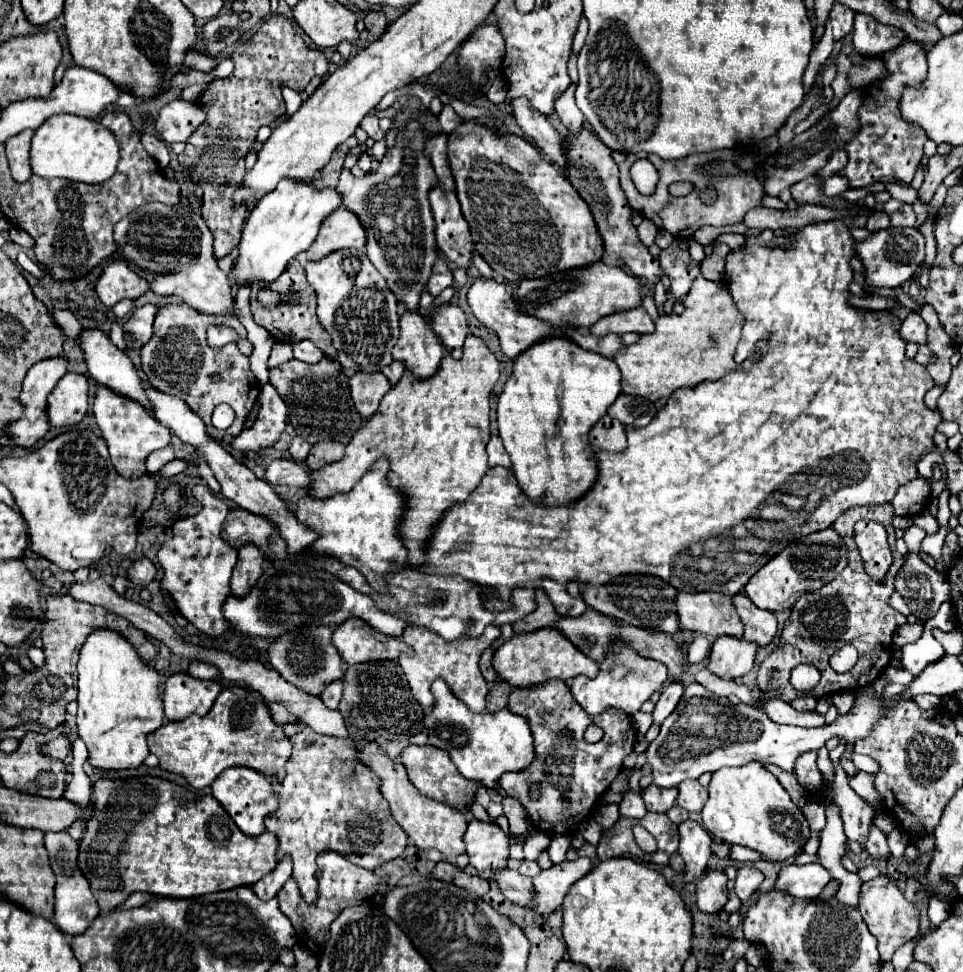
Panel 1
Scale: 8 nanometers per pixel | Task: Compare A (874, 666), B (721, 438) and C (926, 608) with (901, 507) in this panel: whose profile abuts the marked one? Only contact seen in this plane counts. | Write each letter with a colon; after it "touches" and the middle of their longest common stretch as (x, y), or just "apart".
A: touches (892, 507)
B: touches (900, 487)
C: apart

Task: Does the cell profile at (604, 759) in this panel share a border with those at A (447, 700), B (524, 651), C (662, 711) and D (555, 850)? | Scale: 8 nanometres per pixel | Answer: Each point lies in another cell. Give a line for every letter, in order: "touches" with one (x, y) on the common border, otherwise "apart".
A: touches (533, 742)
B: touches (539, 683)
C: apart
D: touches (562, 834)

